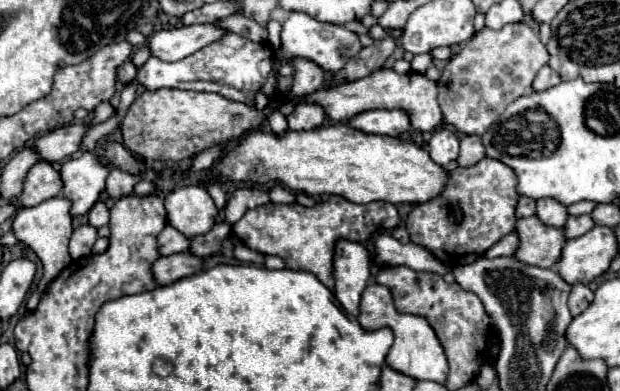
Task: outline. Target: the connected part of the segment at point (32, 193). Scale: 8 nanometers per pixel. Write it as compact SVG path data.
M36 162L24 178L24 188L18 202L20 206L38 206L40 202L54 198L60 192L62 192L60 174L48 162Z

